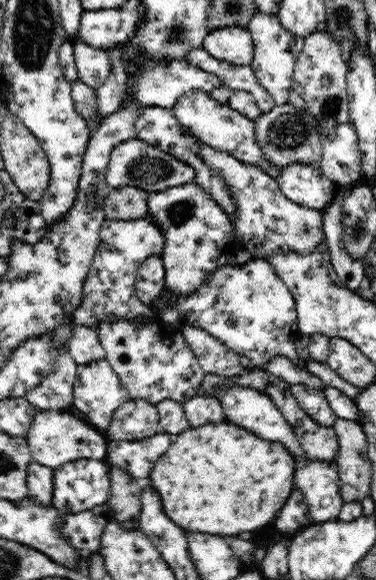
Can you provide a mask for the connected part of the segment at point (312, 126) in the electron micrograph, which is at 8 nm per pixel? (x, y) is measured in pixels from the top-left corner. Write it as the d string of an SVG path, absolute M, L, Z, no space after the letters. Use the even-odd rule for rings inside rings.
M289 102L276 104L269 112L262 112L254 120L254 137L265 159L277 168L295 163L319 166L321 162L323 136L319 132L319 123L305 108L295 107Z

